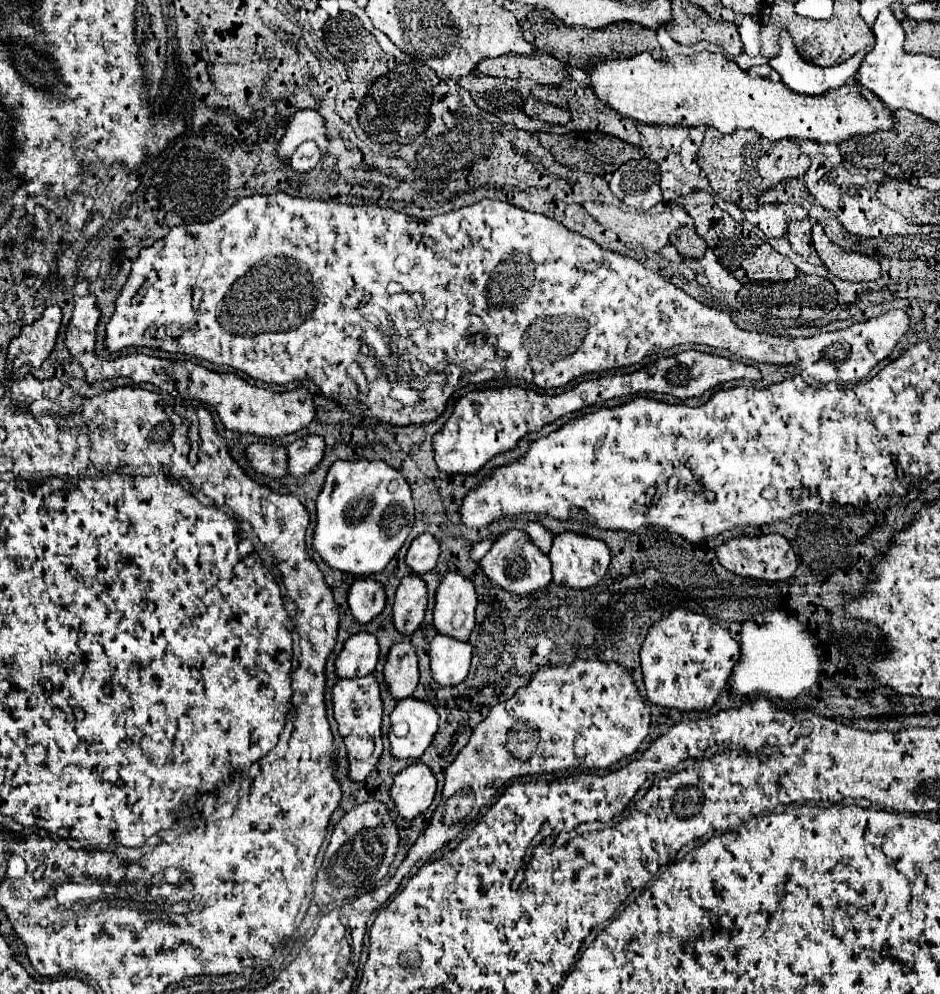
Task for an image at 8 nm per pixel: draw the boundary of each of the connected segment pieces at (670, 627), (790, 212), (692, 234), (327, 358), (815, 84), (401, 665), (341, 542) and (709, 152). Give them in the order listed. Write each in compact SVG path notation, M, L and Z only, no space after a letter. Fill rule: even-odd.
M671 611L667 619L655 623L641 647L641 669L649 701L679 711L711 709L727 685L737 659L739 645L727 629L693 611Z
M793 203L759 205L759 209L755 211L745 211L745 219L755 227L759 227L767 237L781 237L791 221L805 217L807 217L807 209Z
M679 227L671 233L671 245L685 257L701 259L707 251L707 243L697 235L695 227Z
M283 193L273 195L255 194L239 199L233 207L229 207L221 217L209 223L193 223L193 225L177 225L173 227L163 239L155 241L151 247L141 249L137 261L131 267L129 279L123 285L117 301L115 311L107 323L107 337L105 347L109 353L117 353L125 347L149 347L161 349L169 353L185 353L215 365L229 365L237 371L247 373L253 379L287 385L291 381L311 381L315 383L321 393L343 405L345 411L353 415L367 415L377 417L379 421L391 425L411 425L411 423L431 423L435 421L447 405L447 399L467 385L479 385L491 379L523 379L533 383L541 389L557 389L565 387L579 375L585 373L603 373L609 369L627 367L639 363L649 354L663 352L677 345L709 345L709 347L723 347L729 349L733 355L743 359L753 359L757 363L775 363L775 365L799 365L803 371L809 371L817 377L819 383L855 383L869 375L869 371L889 357L899 343L899 339L909 331L911 319L901 309L889 309L877 317L871 317L863 323L851 325L843 331L821 333L813 337L773 337L760 333L749 333L739 329L733 323L730 315L719 309L707 307L693 297L689 297L681 287L675 287L671 281L645 269L637 259L609 251L599 247L593 239L583 237L579 233L569 231L555 219L549 219L541 213L531 213L519 209L515 205L483 199L469 207L461 207L457 211L436 215L433 221L417 221L393 209L383 209L379 205L341 205L335 201L315 201L315 199L299 199ZM445 305L447 315L443 321L433 319L433 311Z
M783 29L779 33L779 53L769 59L769 65L781 75L781 81L791 89L791 91L797 91L797 93L803 93L803 95L821 95L825 93L827 89L835 89L835 87L841 87L843 83L847 83L853 73L857 71L859 63L863 61L863 57L869 53L871 49L867 51L861 51L861 55L855 55L851 59L847 59L845 63L839 63L839 65L833 65L833 67L819 67L815 63L809 63L807 59L803 59L795 47L795 41L791 37L791 33L787 29Z
M409 641L395 643L389 649L389 655L383 667L383 677L385 677L385 685L389 687L389 693L397 701L413 695L419 679L419 667L417 667L415 647Z
M367 459L335 461L329 467L323 489L317 497L313 549L323 557L323 561L329 567L359 575L359 577L367 577L387 567L387 563L395 557L395 553L401 549L401 545L409 537L413 523L415 523L415 511L413 511L411 489L397 469L389 467L383 461L367 461Z
M707 127L703 145L699 149L699 167L705 171L713 191L739 207L745 209L755 209L757 207L757 197L769 189L771 185L791 179L791 177L801 177L807 167L809 167L809 157L801 153L799 143L795 139L779 139L779 141L769 141L763 139L757 131L747 131L739 129L731 135L717 133L715 127Z

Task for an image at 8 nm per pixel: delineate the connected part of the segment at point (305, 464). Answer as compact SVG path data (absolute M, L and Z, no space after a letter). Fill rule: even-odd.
M307 435L303 439L297 439L295 443L287 445L287 471L293 477L307 475L323 457L325 443L317 435Z

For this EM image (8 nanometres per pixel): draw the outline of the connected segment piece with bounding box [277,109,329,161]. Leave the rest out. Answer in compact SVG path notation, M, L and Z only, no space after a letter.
M303 109L289 117L289 121L285 125L285 135L277 143L277 159L279 161L289 159L291 153L303 141L315 141L321 153L325 153L329 147L325 119L315 109Z

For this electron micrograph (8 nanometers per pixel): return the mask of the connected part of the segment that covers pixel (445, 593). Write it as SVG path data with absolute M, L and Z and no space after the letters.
M447 573L435 595L433 625L437 633L457 641L467 641L475 625L475 605L477 593L473 583L459 573Z

